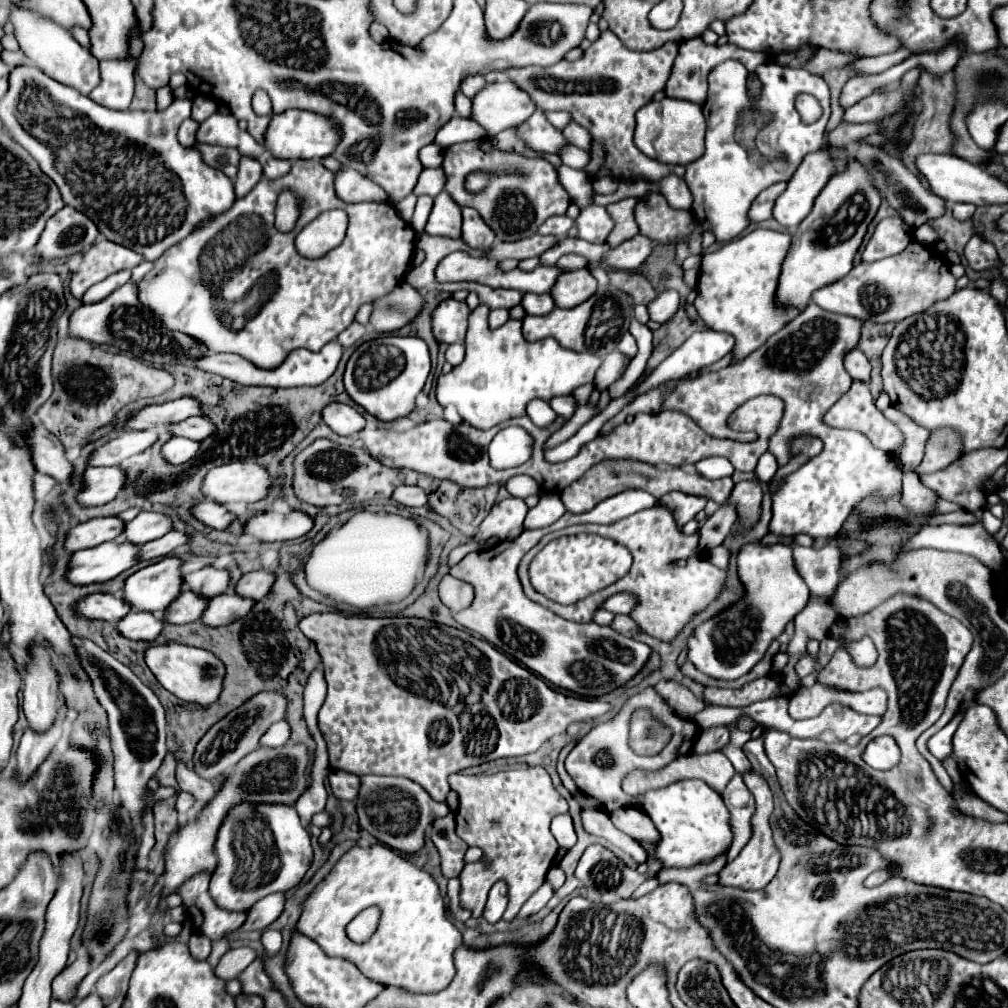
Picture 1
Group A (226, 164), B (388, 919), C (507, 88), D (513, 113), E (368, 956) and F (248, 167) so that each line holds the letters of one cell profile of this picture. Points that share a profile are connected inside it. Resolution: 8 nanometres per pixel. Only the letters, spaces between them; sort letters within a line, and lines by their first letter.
A
B E
C D
F

